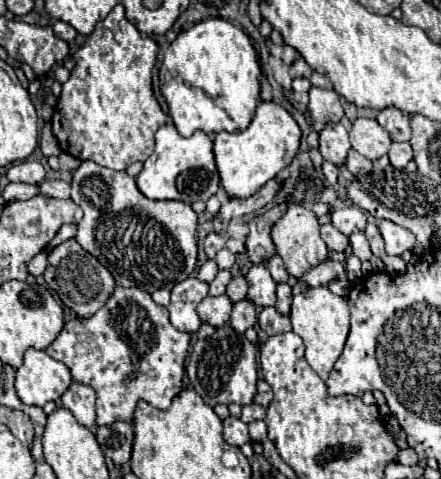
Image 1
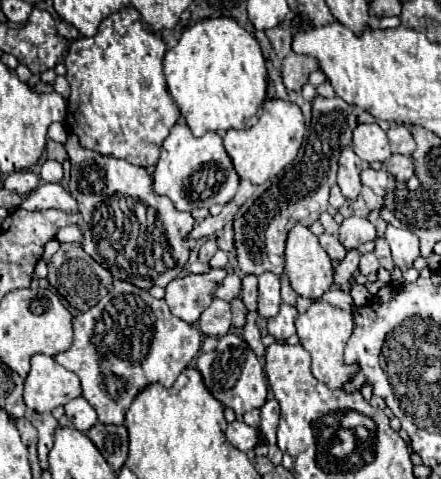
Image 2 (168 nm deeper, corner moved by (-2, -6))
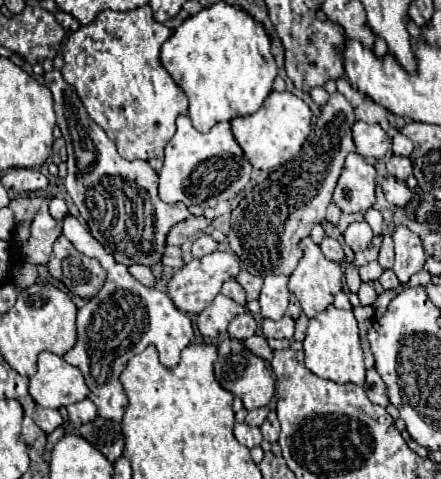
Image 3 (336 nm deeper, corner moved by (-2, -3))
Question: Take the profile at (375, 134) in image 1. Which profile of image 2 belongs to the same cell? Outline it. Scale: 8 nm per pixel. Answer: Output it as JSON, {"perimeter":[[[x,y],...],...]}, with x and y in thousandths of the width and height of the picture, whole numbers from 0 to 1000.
{"perimeter":[[[812,259],[798,288],[803,317],[830,338],[871,338],[884,330],[884,296],[857,259]]]}

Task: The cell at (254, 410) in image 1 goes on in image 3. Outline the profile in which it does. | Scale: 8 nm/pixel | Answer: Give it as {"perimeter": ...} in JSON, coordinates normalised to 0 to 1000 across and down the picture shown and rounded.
{"perimeter":[[[608,850],[571,854],[571,858],[562,858],[562,866],[558,866],[558,883],[562,883],[562,887],[594,887],[603,871],[608,871]]]}

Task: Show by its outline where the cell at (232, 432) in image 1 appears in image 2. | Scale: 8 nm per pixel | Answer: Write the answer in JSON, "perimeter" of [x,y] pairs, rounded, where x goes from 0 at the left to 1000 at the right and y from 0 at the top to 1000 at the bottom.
{"perimeter":[[[531,877],[526,885],[517,885],[512,914],[517,914],[517,923],[522,923],[526,931],[535,931],[535,935],[549,939],[549,944],[562,944],[562,939],[571,939],[571,935],[585,927],[580,898],[567,894],[567,889],[553,885],[553,881],[540,881],[540,877]]]}

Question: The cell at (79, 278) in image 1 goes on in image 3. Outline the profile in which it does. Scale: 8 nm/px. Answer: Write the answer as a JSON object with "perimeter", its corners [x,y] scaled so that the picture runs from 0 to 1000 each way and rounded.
{"perimeter":[[[145,491],[122,503],[122,528],[109,545],[109,562],[168,616],[190,624],[213,620],[231,603],[240,582],[231,553],[168,520],[168,511]]]}

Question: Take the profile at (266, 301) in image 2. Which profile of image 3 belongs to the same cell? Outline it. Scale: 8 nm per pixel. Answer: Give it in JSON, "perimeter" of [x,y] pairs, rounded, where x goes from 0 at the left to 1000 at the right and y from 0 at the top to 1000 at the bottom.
{"perimeter":[[[612,574],[599,582],[594,612],[590,612],[590,641],[594,662],[608,666],[639,666],[653,645],[653,578],[644,574]]]}

